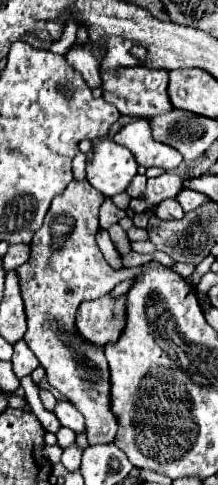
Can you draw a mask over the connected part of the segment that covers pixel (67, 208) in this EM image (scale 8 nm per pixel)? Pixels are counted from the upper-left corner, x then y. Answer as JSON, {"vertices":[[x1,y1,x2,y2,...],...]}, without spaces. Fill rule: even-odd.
{"vertices":[[71,180,71,182,67,184,65,192,61,192,61,194,57,194,57,196,53,198,51,208,49,208,49,212,47,212,47,216,45,216,43,226,41,226,41,228,37,230,37,234,33,236,33,240,31,240,31,258,29,258,23,266,17,268,17,276,19,276,19,282,21,282,21,296,23,296,25,314,27,314,25,342,27,342,27,346,33,350,33,354,37,356,37,360,41,362,41,366,45,368,45,374,47,374,49,384,51,384,55,390,59,390,59,392,85,416,85,420,87,420,87,440,89,440,89,444,109,444,109,442,113,440,115,432,117,432,117,418,113,416,113,412,109,412,109,368,107,368,105,354,103,354,103,352,97,352,97,348,89,348,89,344,81,344,81,340,77,340,77,334,75,334,75,312,77,312,77,306,79,306,81,300,93,300,93,298,99,298,99,296,103,296,103,294,109,294,121,280,131,280,131,278,135,278,135,276,139,276,139,274,143,272,141,266,139,266,139,268,113,270,113,268,105,262,105,258,103,258,103,254,101,254,101,250,99,250,99,246,97,246,97,242,95,242,95,234,97,234,97,230,99,230,99,206,101,206,103,200,105,200,105,198,103,198,95,188,89,188,89,182,87,182,87,180]]}

